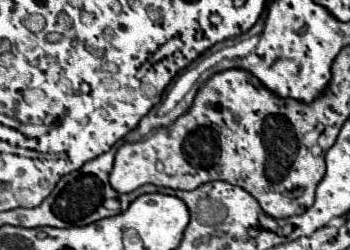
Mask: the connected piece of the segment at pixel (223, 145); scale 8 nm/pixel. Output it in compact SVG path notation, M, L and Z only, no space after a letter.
M241 69L217 73L199 89L189 113L179 117L169 127L157 129L149 139L119 147L109 183L117 193L131 193L137 187L145 185L147 177L151 179L151 173L155 181L159 181L153 185L185 191L193 191L209 181L225 181L239 185L249 195L253 195L261 209L273 219L301 215L313 205L315 187L325 175L325 143L319 143L319 147L323 149L321 155L313 155L309 149L305 149L303 135L309 133L309 127L301 127L301 119L297 119L297 115L313 115L313 103L305 105L293 99L279 99L271 91L261 87L261 83L253 75Z

